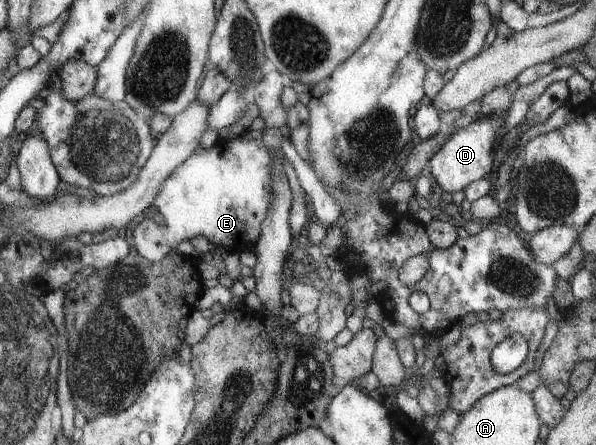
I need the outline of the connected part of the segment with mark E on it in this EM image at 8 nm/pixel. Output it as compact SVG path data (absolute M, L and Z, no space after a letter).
M248 128L234 139L217 140L210 148L198 146L166 176L160 192L150 200L150 206L158 210L164 224L156 224L151 219L143 219L137 224L132 231L135 249L140 256L148 258L148 262L160 262L182 240L201 235L216 248L226 248L237 253L252 251L272 201L271 171L272 164L268 165L268 150L263 144L261 131Z

